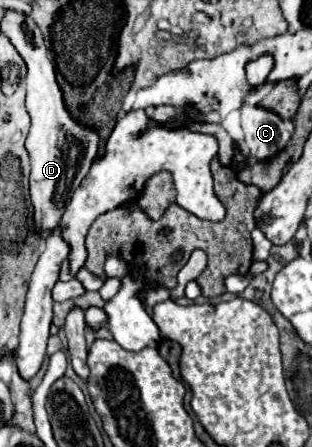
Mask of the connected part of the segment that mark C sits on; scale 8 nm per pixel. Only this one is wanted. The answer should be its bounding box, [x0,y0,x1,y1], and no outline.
[241,105,291,159]

